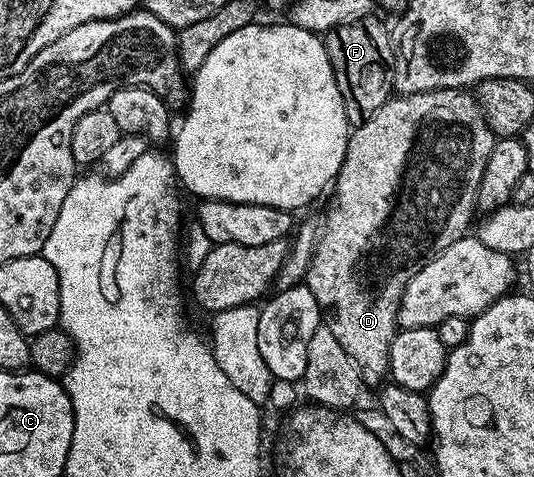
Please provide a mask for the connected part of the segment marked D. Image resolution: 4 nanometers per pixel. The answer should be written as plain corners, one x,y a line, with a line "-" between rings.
457,87
413,93
412,95
396,94
388,99
385,105
381,105
381,109
377,109
377,113
373,113
373,117
369,117
369,121
365,121
360,127
356,127
350,132
345,161
333,184
335,196
331,199
331,208
327,211
327,220
324,221
323,227
321,223
315,252
307,270
305,286
311,290
313,297
317,297
322,322
329,329
329,333
333,333
333,337
337,337
341,349
345,349
345,353
349,353
349,357
353,357
359,370
360,380
366,386
368,383
369,386
378,388
388,378
389,349
393,345
396,331
400,330
399,302
405,293
407,282
430,259
437,257
445,249
449,249
449,245
453,245
453,241
462,239
468,234
467,226
471,223
471,214
476,214
477,211
475,198
477,197
477,189
481,185
481,173
485,173
485,161
489,161
489,153
493,149
496,138
485,121
483,110
479,107
479,100
475,98
474,94

